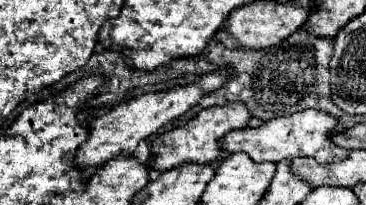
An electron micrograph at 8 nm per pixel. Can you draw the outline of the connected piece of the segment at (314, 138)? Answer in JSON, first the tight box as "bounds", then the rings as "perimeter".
{"bounds":[219,110,347,164],"perimeter":[[[307,110],[307,112],[297,112],[291,116],[283,116],[283,118],[275,118],[269,122],[263,122],[261,126],[255,128],[241,128],[241,130],[233,130],[227,136],[223,136],[223,140],[219,140],[221,150],[225,152],[245,152],[247,156],[251,156],[253,162],[281,162],[281,160],[291,160],[295,156],[309,156],[315,158],[319,164],[331,164],[331,162],[339,162],[343,158],[347,158],[347,152],[335,144],[331,144],[329,132],[337,126],[335,118],[325,114],[325,112],[315,112],[315,110]]]}

